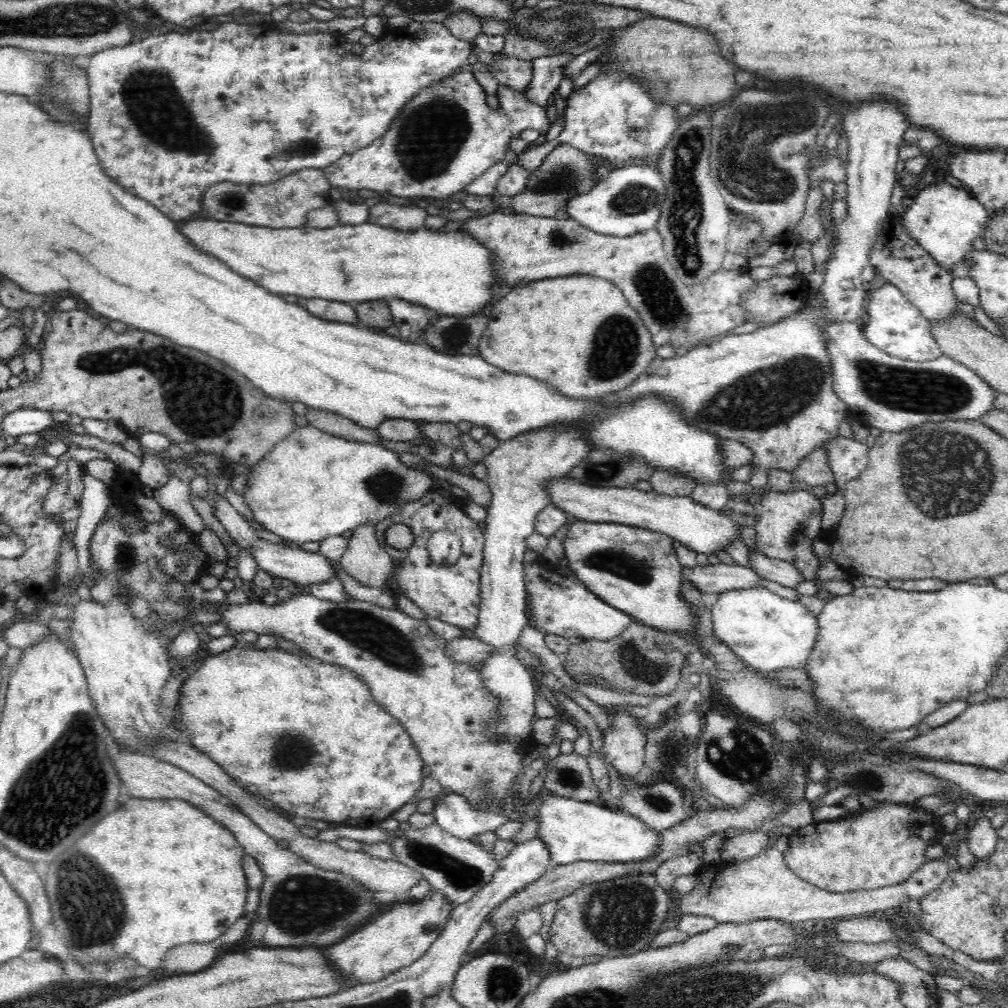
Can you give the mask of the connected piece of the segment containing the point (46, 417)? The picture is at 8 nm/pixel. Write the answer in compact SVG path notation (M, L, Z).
M16 410L6 414L1 424L1 430L10 436L21 434L49 434L55 421L50 411Z

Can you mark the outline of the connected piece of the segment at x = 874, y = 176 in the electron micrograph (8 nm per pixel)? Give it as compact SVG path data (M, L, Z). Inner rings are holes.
M874 100L874 102L858 102L854 106L850 106L846 116L843 118L843 126L845 128L845 134L848 139L849 151L847 155L847 196L845 197L847 202L847 215L843 218L843 221L839 224L838 236L836 236L833 246L833 252L831 252L831 259L827 260L824 266L826 273L824 275L824 282L819 286L818 291L822 296L822 306L814 307L808 305L801 309L795 310L792 314L785 316L780 319L780 322L772 323L770 326L758 327L755 331L745 334L729 335L717 342L713 342L710 346L699 346L694 347L688 351L684 356L679 358L668 358L668 359L655 359L645 370L643 374L635 381L633 386L628 389L621 391L620 393L611 393L606 397L599 397L598 401L602 403L603 408L612 408L612 405L619 405L620 403L630 402L632 399L652 394L662 397L662 399L668 399L674 401L676 405L680 405L683 409L683 416L689 424L694 424L697 428L704 429L704 431L712 431L716 435L720 435L720 438L728 438L732 440L738 440L742 444L746 445L752 452L754 452L754 458L752 458L755 470L751 474L750 485L756 488L766 487L766 481L768 480L768 474L770 470L782 469L784 471L790 471L790 473L796 470L797 466L802 462L805 456L808 456L811 452L818 448L822 448L826 445L826 442L830 442L832 438L836 438L838 430L840 429L841 422L844 420L845 415L849 414L846 403L836 395L834 391L831 357L827 350L826 339L824 339L824 332L828 328L828 324L832 322L854 322L860 319L862 306L864 306L864 296L866 296L866 290L862 285L862 270L868 266L868 260L870 260L870 252L872 252L872 246L876 244L886 220L888 220L888 214L890 209L890 196L892 196L892 190L894 190L894 184L896 184L896 162L898 162L898 151L903 146L904 134L906 130L910 128L908 123L908 117L904 116L904 112L900 112L900 108L894 104L894 102L888 102L888 100Z

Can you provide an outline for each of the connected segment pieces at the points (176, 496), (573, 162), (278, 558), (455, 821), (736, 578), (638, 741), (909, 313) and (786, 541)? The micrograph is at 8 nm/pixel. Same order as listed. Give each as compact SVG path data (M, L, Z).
M167 450L159 451L159 459L168 469L169 479L162 488L154 490L153 497L166 511L170 511L179 518L183 526L198 534L206 527L200 513L190 501L190 482L184 482L174 475L174 471L168 466L169 453Z
M560 144L544 158L539 167L535 169L537 175L531 176L527 187L516 196L493 195L504 211L518 214L530 214L544 218L557 218L563 216L564 208L570 198L588 194L596 184L596 167L590 161L591 156L583 153L568 144Z
M257 538L252 542L252 557L260 569L274 577L286 578L300 585L318 584L336 578L338 566L332 565L320 551L306 551L298 544L274 544Z
M454 792L443 793L433 805L432 814L436 825L444 832L464 841L474 839L485 832L495 832L508 822L506 815L476 809L467 798Z
M718 563L700 567L697 565L682 582L689 581L702 593L730 592L740 588L760 588L763 578L750 566Z
M619 713L608 714L613 718L611 729L602 733L603 747L606 749L606 760L617 769L618 774L627 776L627 778L636 779L640 774L640 770L644 768L644 754L646 746L645 729L638 723L638 718L630 714Z
M885 283L871 292L866 312L869 321L863 325L863 333L868 342L888 355L906 361L927 362L944 357L938 343L932 335L930 322L892 283Z
M767 490L761 497L760 512L756 513L756 543L757 550L770 558L779 558L792 561L796 568L804 575L804 580L814 581L820 585L825 592L825 596L844 596L852 594L854 585L846 580L830 580L821 582L815 578L815 572L820 568L820 559L812 549L812 542L824 530L822 522L822 503L812 491L798 490L793 492L781 492Z

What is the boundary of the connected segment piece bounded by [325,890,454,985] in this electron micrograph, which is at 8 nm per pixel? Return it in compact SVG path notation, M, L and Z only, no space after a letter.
M433 891L430 897L418 903L393 904L390 910L372 918L372 924L361 925L354 934L344 936L344 942L328 948L325 957L355 984L368 984L405 968L424 956L425 952L444 930L454 908L440 893Z

